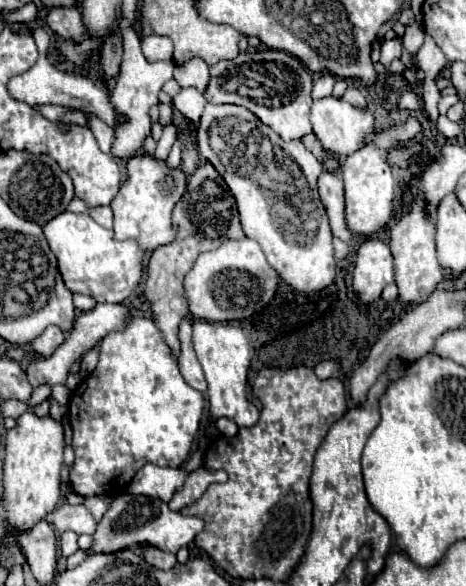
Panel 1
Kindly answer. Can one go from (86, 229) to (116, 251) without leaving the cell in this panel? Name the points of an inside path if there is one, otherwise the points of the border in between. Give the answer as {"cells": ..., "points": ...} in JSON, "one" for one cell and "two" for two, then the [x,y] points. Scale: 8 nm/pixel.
{"cells":"one","points":[[99,245]]}

